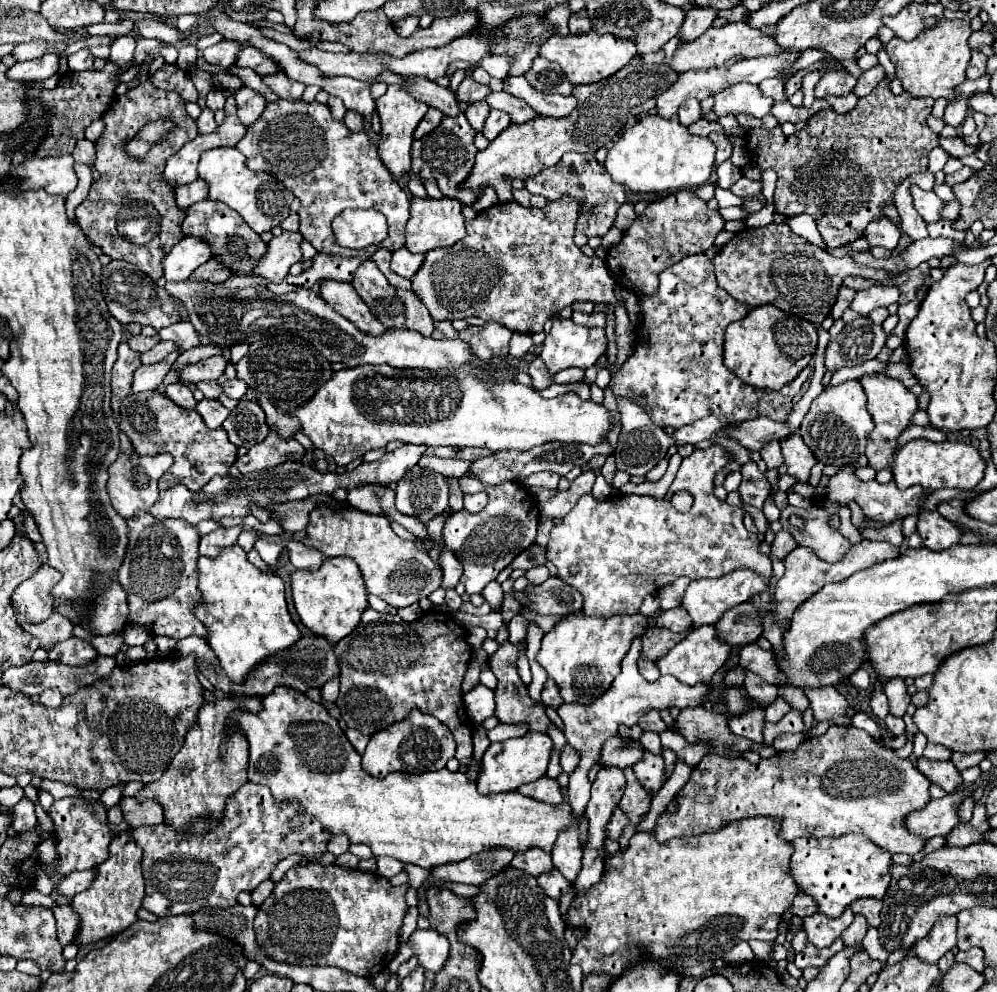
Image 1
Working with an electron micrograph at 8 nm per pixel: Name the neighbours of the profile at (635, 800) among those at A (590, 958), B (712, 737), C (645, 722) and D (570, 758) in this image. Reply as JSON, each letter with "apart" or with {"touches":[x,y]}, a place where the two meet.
{"A":{"touches":[628,842]},"B":"apart","C":"apart","D":"apart"}

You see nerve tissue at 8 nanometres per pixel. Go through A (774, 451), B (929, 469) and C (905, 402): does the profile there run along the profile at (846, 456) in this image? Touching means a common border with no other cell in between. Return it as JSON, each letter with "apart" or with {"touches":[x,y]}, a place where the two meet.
{"A":"apart","B":"apart","C":{"touches":[867,412]}}

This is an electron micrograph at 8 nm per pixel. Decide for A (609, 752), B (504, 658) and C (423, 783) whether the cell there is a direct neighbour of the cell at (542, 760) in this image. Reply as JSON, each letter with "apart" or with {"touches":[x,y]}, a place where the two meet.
{"A":"apart","B":{"touches":[537,731]},"C":{"touches":[491,793]}}

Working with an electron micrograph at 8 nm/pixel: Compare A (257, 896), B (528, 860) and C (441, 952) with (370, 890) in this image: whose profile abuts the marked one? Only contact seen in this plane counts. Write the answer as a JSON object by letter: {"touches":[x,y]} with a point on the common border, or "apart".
{"A":{"touches":[268,896]},"B":"apart","C":{"touches":[394,956]}}

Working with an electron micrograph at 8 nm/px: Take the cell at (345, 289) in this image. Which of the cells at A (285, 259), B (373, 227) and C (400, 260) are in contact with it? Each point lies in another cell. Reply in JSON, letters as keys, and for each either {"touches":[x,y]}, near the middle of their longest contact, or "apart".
{"A":"apart","B":"apart","C":"apart"}

